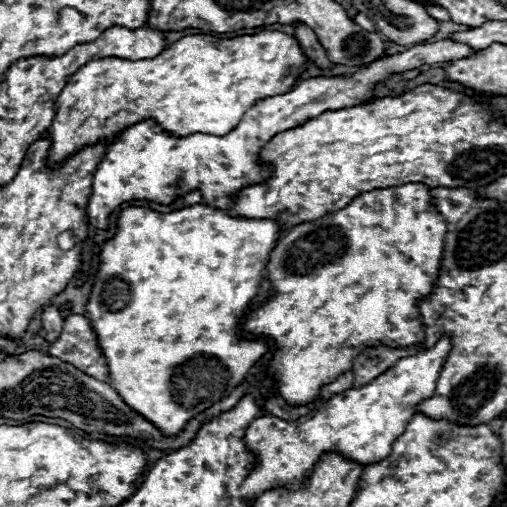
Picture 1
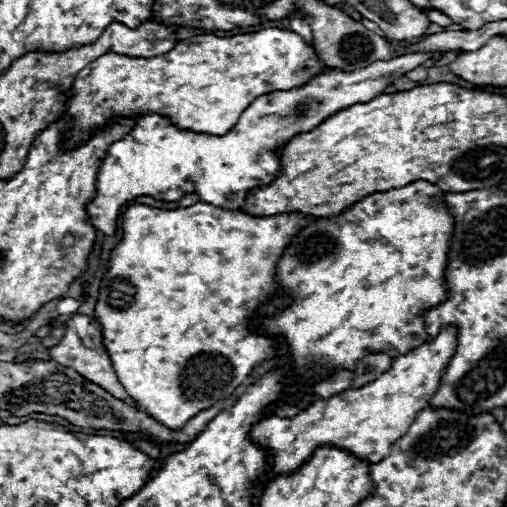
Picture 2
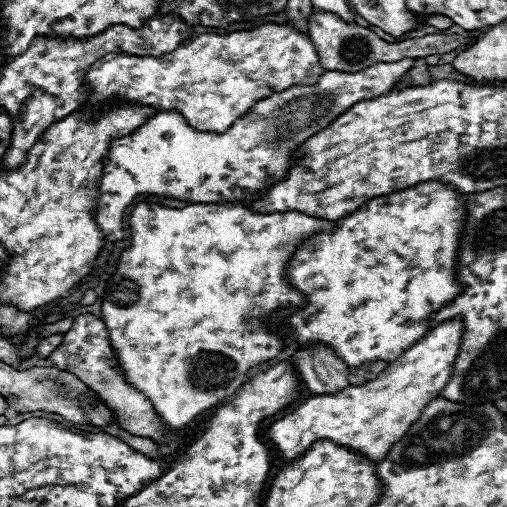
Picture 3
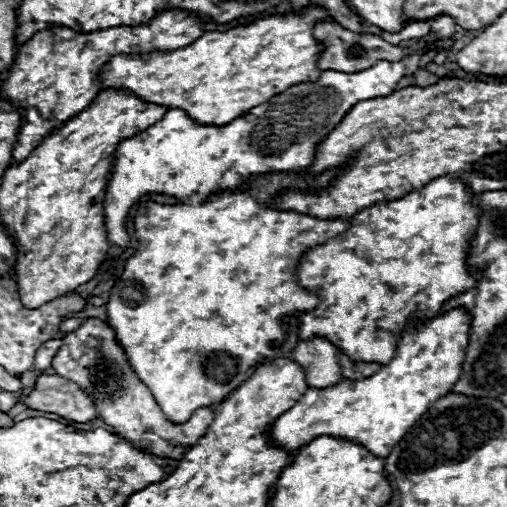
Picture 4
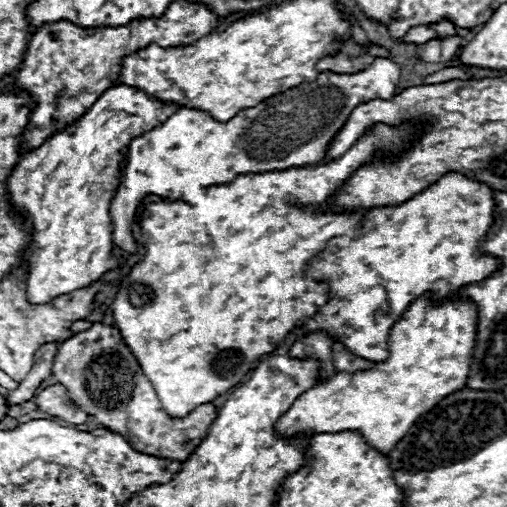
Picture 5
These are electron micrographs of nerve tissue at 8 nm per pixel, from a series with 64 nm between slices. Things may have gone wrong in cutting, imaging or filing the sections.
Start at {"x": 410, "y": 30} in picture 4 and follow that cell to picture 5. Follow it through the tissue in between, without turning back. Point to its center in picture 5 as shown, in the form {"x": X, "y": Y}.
{"x": 419, "y": 34}

